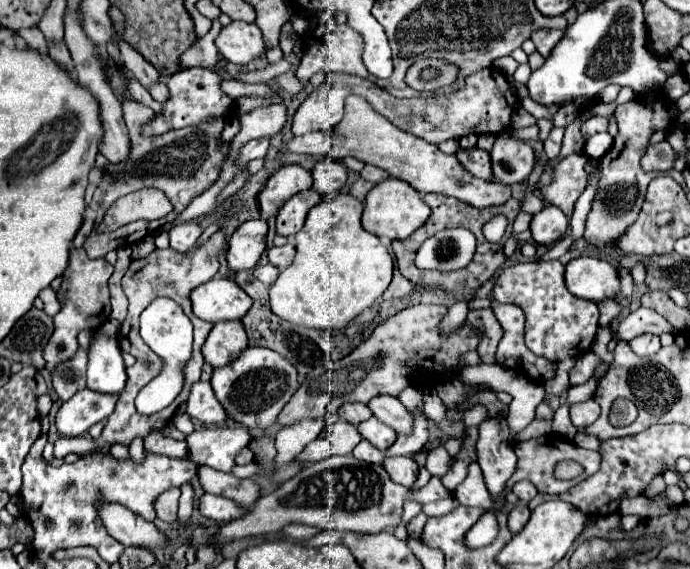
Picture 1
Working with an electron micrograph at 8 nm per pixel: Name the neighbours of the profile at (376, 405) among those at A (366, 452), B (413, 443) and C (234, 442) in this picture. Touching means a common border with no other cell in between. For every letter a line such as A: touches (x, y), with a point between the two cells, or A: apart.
A: apart
B: touches (411, 426)
C: apart

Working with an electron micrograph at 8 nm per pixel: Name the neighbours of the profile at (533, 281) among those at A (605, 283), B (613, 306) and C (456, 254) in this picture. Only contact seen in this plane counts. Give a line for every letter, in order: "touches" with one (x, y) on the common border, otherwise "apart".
A: touches (574, 294)
B: touches (598, 314)
C: apart

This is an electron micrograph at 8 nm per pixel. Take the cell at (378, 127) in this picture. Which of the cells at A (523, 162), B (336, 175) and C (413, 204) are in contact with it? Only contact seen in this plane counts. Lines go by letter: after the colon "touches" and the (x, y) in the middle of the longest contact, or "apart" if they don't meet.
A: touches (502, 182)
B: touches (330, 158)
C: touches (408, 183)

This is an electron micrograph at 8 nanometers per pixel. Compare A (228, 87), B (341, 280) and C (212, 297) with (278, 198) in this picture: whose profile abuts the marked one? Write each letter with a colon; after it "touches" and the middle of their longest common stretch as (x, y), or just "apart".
A: apart
B: apart
C: apart

